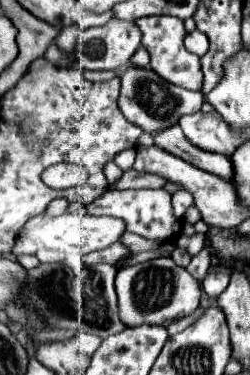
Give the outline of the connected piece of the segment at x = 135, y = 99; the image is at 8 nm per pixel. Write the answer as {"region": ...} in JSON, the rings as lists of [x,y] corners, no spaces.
{"region":[[[130,63],[118,75],[118,79],[122,85],[120,97],[118,97],[118,107],[120,107],[122,115],[146,133],[156,133],[156,131],[176,125],[178,117],[200,111],[200,107],[204,103],[204,95],[200,91],[188,91],[188,89],[176,87],[176,85],[164,81],[162,77],[158,77],[158,73],[154,73],[150,67],[138,67],[138,65]]]}

